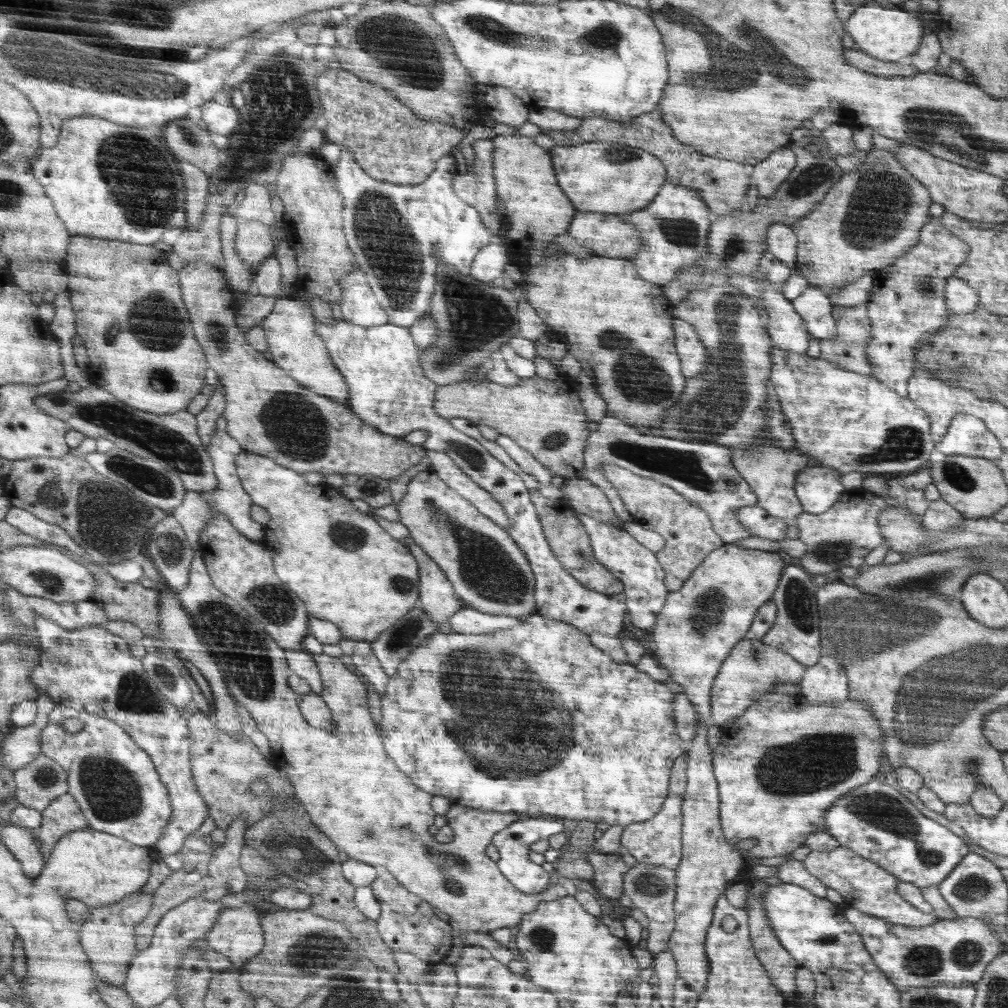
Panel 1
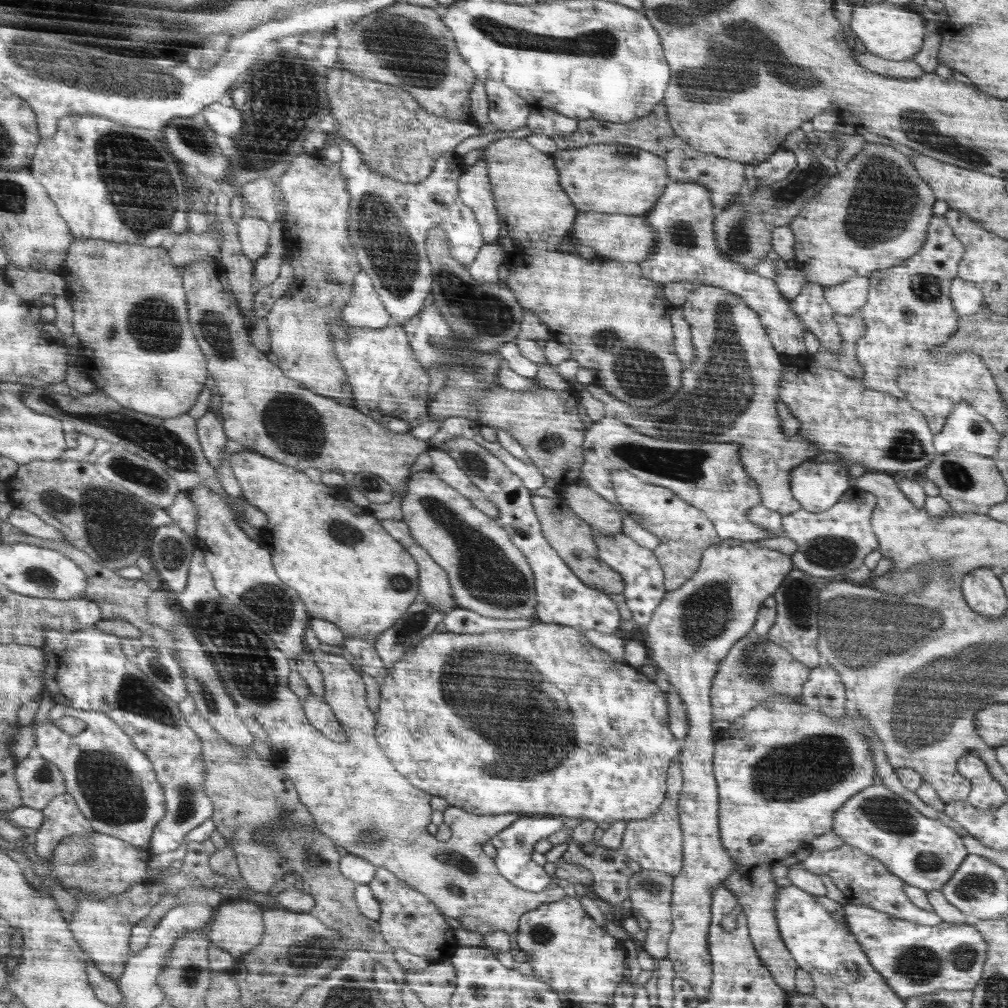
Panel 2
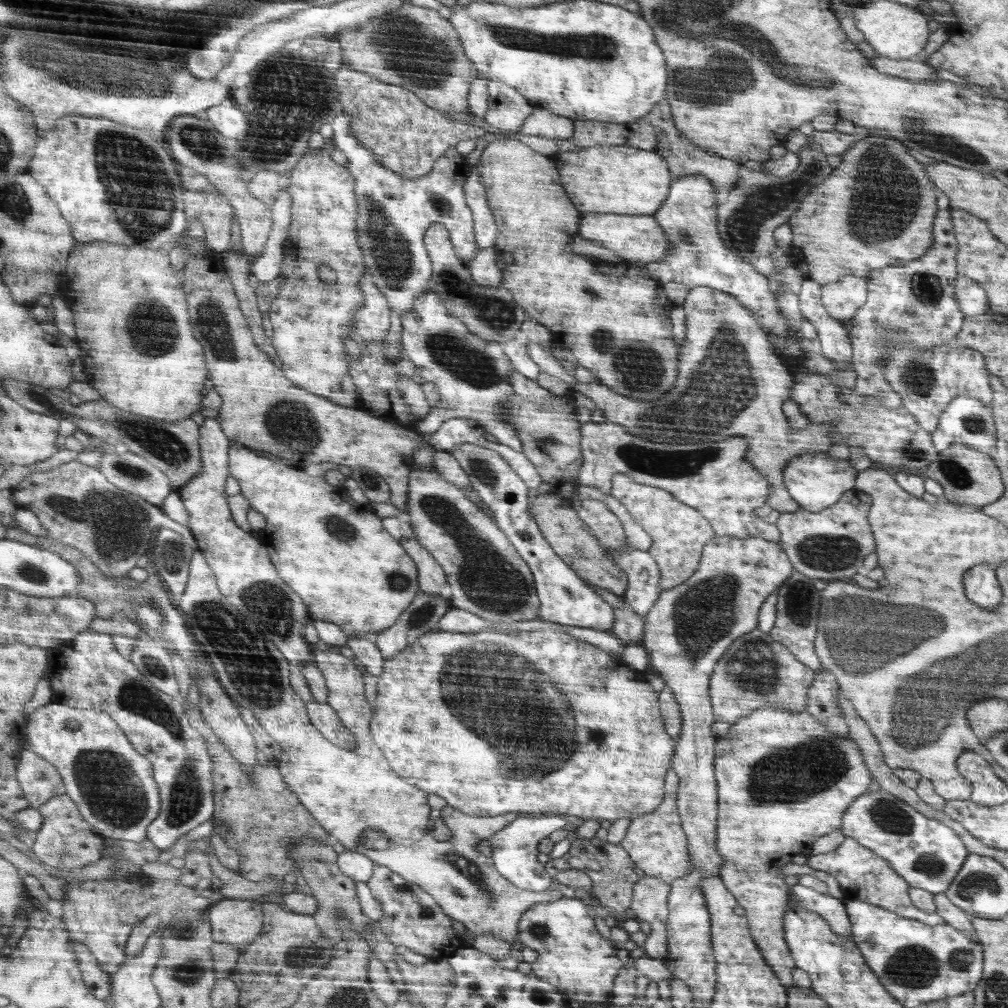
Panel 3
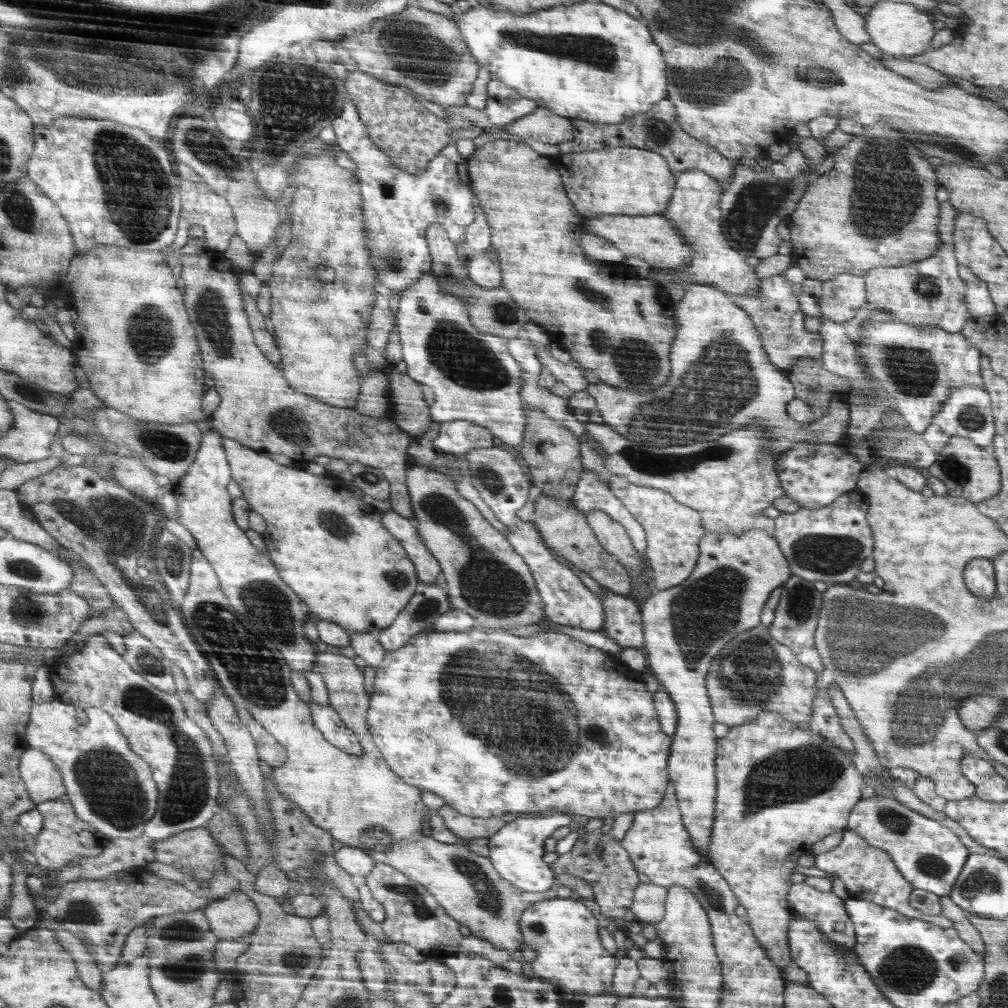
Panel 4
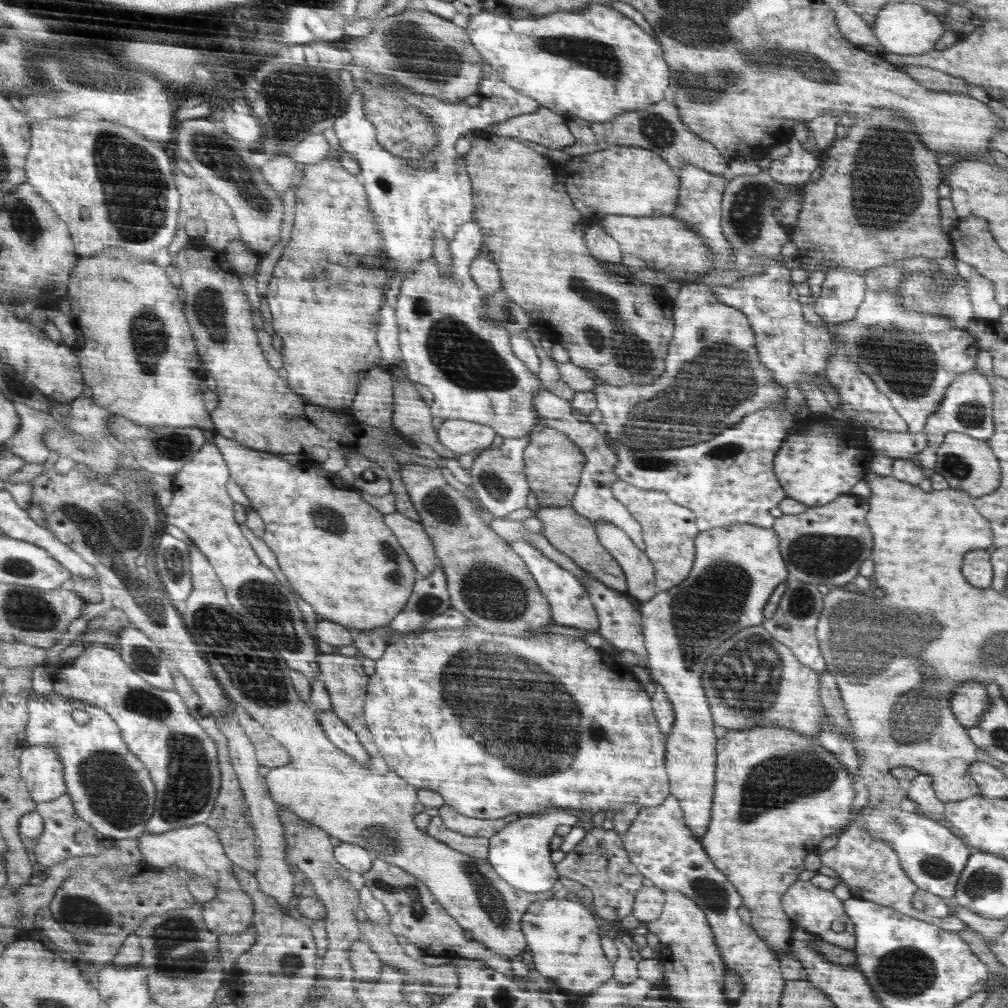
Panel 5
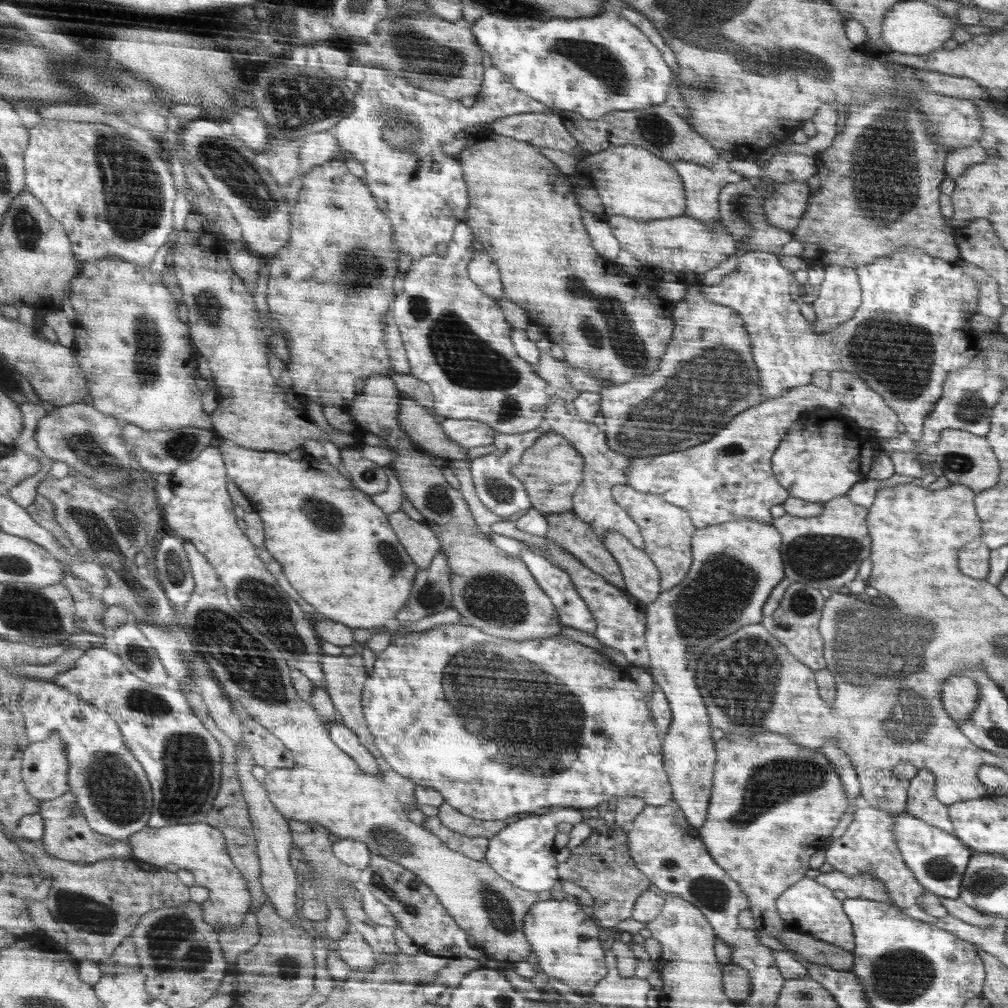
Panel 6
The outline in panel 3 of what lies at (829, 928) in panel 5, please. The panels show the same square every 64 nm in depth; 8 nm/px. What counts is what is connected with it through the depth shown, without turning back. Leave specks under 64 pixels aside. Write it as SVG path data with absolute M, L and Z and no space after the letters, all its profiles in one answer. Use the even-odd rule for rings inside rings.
M798 884L793 886L789 892L797 898L801 907L821 914L835 933L852 939L852 923L849 921L848 909L843 901L828 893L818 893Z

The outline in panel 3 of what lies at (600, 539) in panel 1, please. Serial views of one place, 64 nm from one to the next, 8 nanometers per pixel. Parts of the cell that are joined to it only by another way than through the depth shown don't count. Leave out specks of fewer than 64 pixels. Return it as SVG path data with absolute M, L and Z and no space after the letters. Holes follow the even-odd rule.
M629 543L621 549L608 549L605 554L628 575L628 588L622 596L632 611L645 620L663 591L656 561L648 551L635 549Z

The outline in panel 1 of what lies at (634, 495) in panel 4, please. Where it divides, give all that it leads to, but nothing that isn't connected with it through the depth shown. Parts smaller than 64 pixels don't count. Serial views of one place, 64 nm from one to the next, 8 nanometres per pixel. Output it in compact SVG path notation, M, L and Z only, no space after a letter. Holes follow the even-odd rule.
M602 464L600 473L617 488L625 509L630 512L634 522L665 538L665 546L655 555L664 569L665 585L669 592L682 589L686 580L692 576L693 570L698 568L710 552L723 545L724 542L713 529L712 520L706 510L678 494L673 487L654 479L642 478L641 475L612 464Z

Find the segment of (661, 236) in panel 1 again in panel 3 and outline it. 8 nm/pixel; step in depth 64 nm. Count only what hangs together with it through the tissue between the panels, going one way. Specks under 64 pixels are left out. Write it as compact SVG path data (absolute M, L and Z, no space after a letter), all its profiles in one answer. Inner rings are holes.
M683 176L672 182L668 198L653 217L662 227L671 244L671 253L654 262L645 263L644 273L663 285L670 282L685 284L688 288L707 286L734 295L738 302L759 314L762 327L774 335L774 345L784 353L798 356L803 353L798 338L788 328L787 318L781 313L768 277L758 273L741 255L725 246L717 229L721 195L705 176Z

